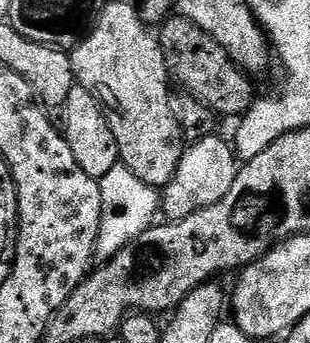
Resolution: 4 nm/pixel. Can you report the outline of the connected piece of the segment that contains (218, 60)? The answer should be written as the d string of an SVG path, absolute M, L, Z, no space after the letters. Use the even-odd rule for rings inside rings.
M169 18L164 21L159 29L160 45L164 51L166 58L166 66L168 67L168 75L173 81L176 80L184 87L183 91L189 96L196 97L197 100L207 106L211 112L215 112L217 117L236 116L243 117L244 113L252 107L257 99L258 93L252 89L253 77L244 69L240 68L230 58L230 54L226 54L226 50L217 40L210 38L210 34L206 34L196 24L191 24L189 20L183 18Z

